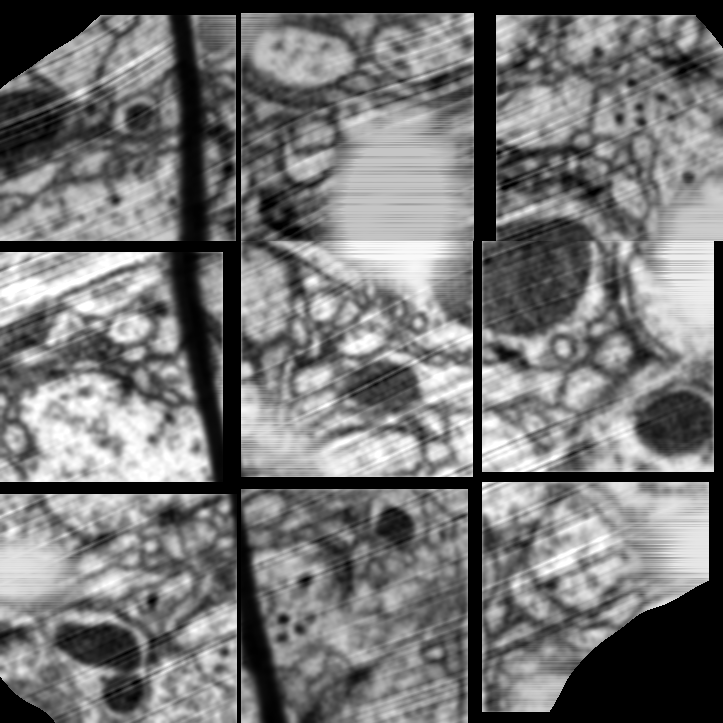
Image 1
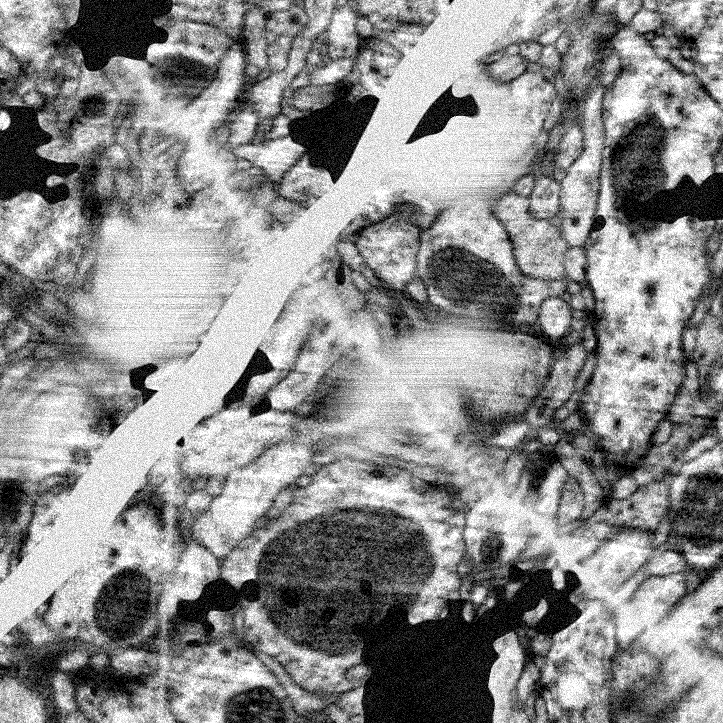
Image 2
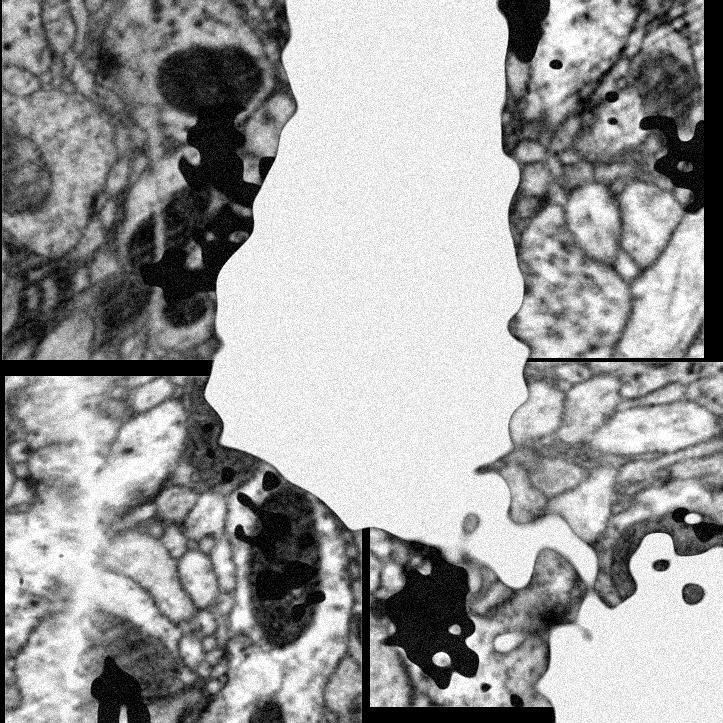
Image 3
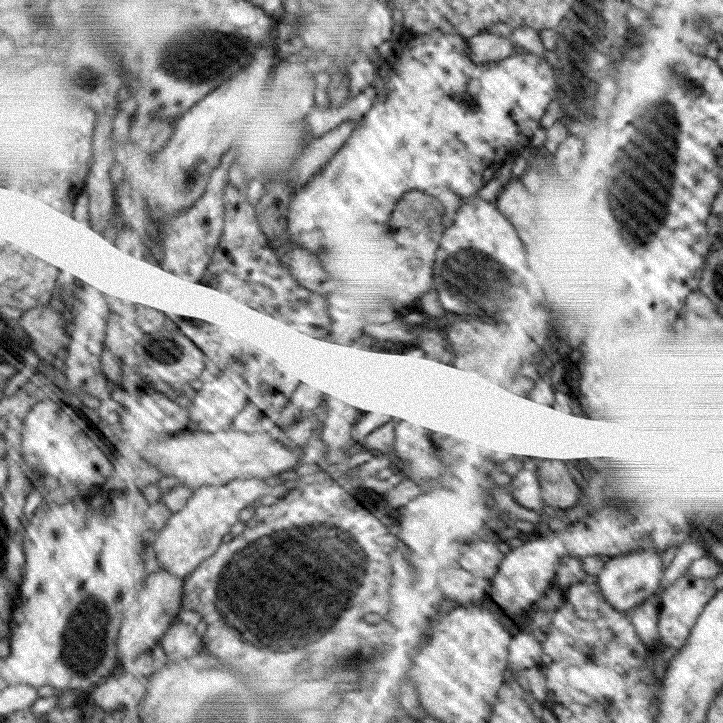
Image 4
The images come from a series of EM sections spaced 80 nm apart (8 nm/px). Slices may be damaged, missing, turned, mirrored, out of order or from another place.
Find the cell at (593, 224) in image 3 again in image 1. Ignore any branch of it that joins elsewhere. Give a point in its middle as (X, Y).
(300, 56)

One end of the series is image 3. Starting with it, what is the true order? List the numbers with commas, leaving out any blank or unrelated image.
3, 4, 2, 1

